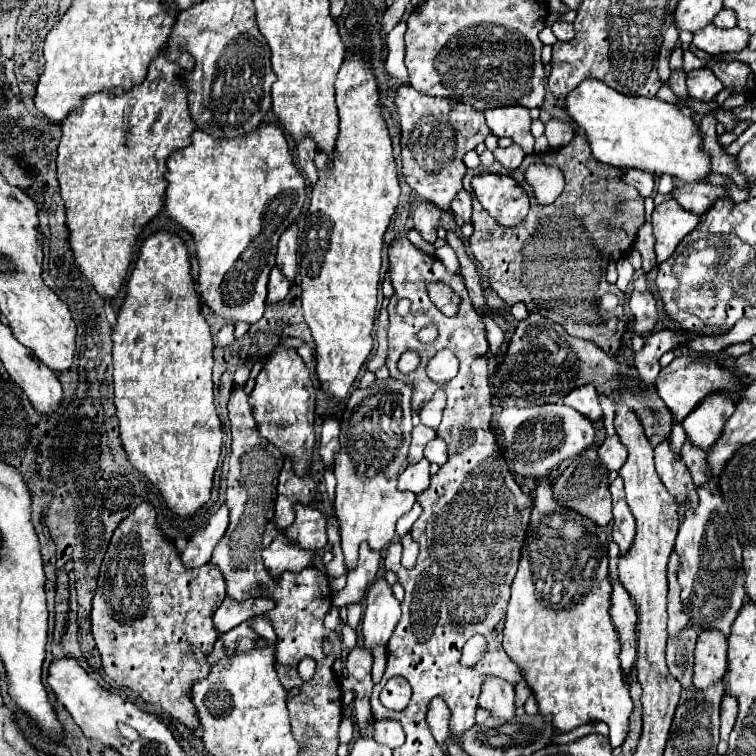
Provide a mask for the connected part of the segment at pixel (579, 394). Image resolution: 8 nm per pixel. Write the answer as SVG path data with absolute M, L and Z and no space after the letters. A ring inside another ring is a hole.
M581 385L573 391L569 391L563 397L563 403L593 421L597 421L603 415L601 405L599 405L599 397L597 397L597 389L593 385Z

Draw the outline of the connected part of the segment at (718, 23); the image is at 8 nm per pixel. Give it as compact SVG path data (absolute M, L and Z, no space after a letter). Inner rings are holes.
M729 9L719 11L719 13L715 15L715 19L713 19L713 25L715 25L715 27L723 27L723 29L727 29L727 27L735 27L737 21L735 21L733 11L729 11Z

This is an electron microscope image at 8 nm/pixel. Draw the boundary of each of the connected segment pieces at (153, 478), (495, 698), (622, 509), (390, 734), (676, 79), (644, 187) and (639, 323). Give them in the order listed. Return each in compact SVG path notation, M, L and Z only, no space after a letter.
M159 231L155 235L151 235L143 247L141 247L141 255L135 263L135 269L127 281L127 295L123 301L123 307L119 309L117 315L117 327L113 329L113 385L115 385L115 409L117 409L117 419L119 419L119 437L123 443L123 449L127 453L127 461L141 473L147 477L147 481L151 481L151 485L159 491L159 495L163 497L167 509L179 517L179 519L187 519L193 517L209 499L211 499L211 487L213 487L213 473L217 469L217 461L219 461L219 453L221 453L221 421L217 417L215 411L215 403L213 403L213 381L211 381L211 369L213 369L213 341L211 341L211 331L207 321L201 315L199 309L199 299L197 299L197 291L189 273L189 259L187 259L187 247L183 245L183 241L177 235L171 235L167 231Z
M485 677L479 695L479 707L491 711L493 717L513 719L513 685L499 677Z
M617 477L611 483L609 491L613 497L613 529L611 529L611 535L613 535L613 541L621 549L621 555L625 555L631 549L633 539L635 539L635 519L627 507L627 501L625 501L623 479Z
M375 721L373 739L381 745L397 749L401 747L401 743L405 743L405 733L401 731L401 725L397 721Z
M679 69L679 71L673 71L673 79L669 79L669 87L671 91L679 97L679 101L683 101L687 97L687 85L685 85L685 73Z
M623 169L621 171L621 181L633 185L643 197L649 197L653 193L653 175L647 171L633 171L633 169Z
M633 291L629 299L629 309L633 315L633 337L649 335L657 323L657 305L651 291Z

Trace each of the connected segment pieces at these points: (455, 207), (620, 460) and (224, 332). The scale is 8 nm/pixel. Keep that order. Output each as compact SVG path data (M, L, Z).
M465 189L457 195L457 199L453 199L451 211L453 211L455 215L463 215L463 221L465 221L465 223L471 221L471 197L469 197L469 193L467 193Z
M615 435L615 437L607 437L607 439L603 441L603 445L597 449L597 453L599 453L601 463L603 463L609 471L613 471L613 469L619 471L621 465L625 463L625 459L627 459L627 451L625 451L623 443L617 439L617 435Z
M227 323L221 331L219 331L219 335L217 335L217 347L227 347L227 345L231 345L233 343L233 323Z

